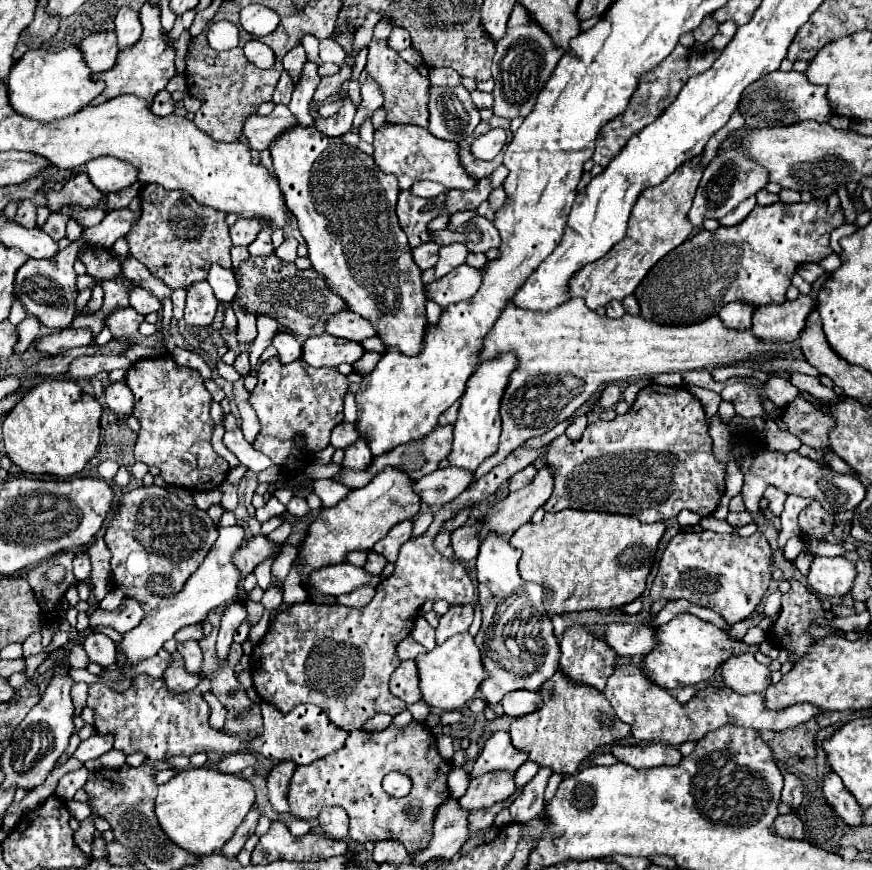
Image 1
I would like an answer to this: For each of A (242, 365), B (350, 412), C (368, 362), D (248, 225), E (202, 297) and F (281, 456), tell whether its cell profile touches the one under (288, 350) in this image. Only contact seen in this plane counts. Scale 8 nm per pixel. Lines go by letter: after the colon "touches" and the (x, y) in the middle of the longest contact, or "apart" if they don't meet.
A: apart
B: apart
C: apart
D: apart
E: apart
F: touches (287, 363)

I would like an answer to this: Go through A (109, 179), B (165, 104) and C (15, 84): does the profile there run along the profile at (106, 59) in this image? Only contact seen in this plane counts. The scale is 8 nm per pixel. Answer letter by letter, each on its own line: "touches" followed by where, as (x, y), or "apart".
A: apart
B: apart
C: touches (84, 59)

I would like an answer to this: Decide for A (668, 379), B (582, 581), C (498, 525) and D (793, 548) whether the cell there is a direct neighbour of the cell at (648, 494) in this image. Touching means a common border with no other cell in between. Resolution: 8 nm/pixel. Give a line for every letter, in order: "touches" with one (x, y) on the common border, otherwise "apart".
A: touches (666, 385)
B: touches (609, 512)
C: touches (553, 483)
D: apart

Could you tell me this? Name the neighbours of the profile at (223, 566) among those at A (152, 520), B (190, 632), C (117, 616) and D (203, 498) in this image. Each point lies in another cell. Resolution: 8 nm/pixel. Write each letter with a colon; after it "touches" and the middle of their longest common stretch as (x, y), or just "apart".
A: touches (188, 576)
B: touches (185, 627)
C: touches (134, 627)
D: apart

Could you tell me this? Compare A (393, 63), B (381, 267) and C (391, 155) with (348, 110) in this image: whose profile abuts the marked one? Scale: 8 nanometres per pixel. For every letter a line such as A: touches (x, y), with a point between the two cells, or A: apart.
A: apart
B: touches (324, 133)
C: apart

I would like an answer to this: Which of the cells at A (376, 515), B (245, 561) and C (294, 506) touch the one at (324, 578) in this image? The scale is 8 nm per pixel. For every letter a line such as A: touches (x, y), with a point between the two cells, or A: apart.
A: touches (322, 568)
B: apart
C: apart

